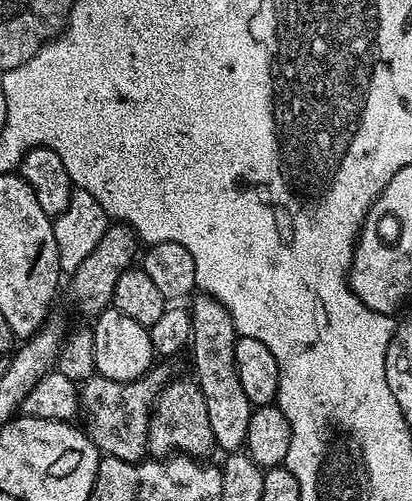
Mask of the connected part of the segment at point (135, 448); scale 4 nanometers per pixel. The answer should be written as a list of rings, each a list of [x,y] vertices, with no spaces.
[[[158,363],[135,381],[117,381],[92,376],[80,385],[80,409],[86,413],[85,432],[99,454],[125,461],[141,461],[147,456],[150,444],[150,415],[162,390],[170,384],[172,374],[166,363]]]

